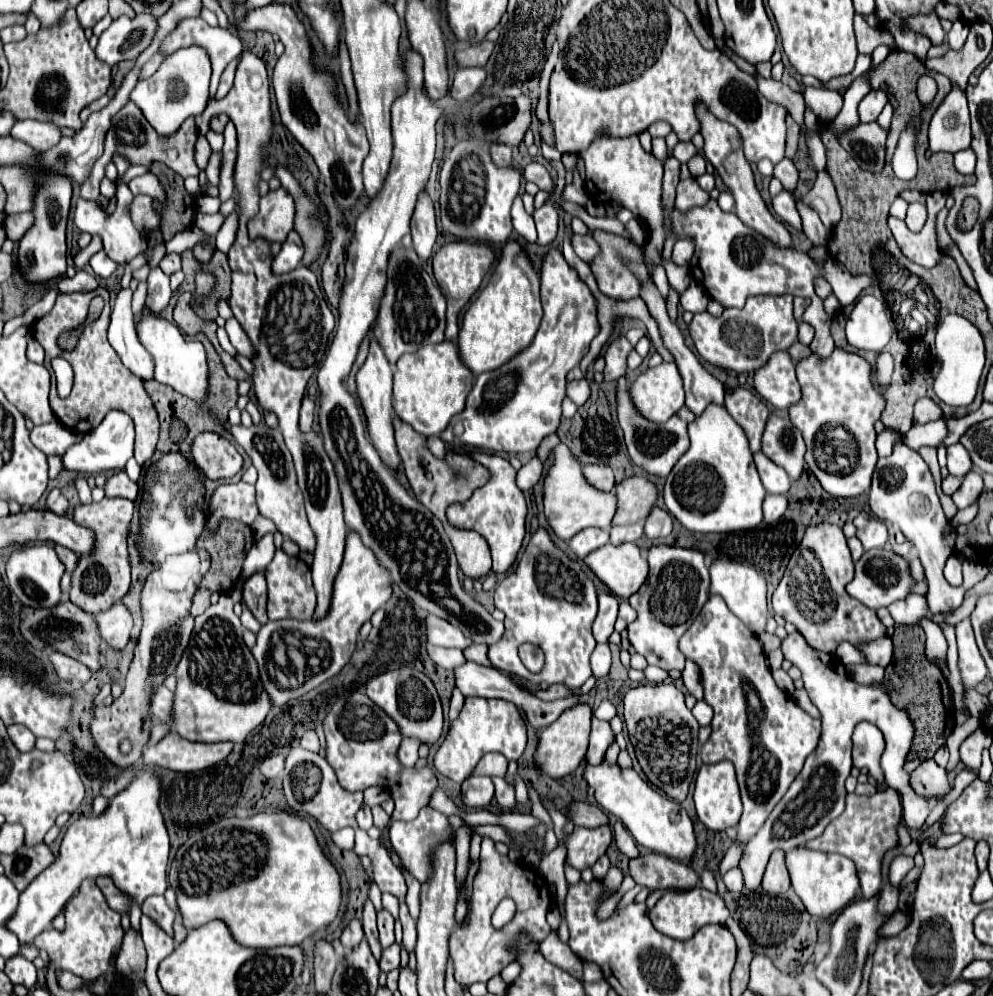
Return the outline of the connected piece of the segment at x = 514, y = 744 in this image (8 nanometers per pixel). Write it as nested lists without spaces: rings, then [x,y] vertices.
[[[467,697],[463,711],[459,717],[449,725],[447,737],[435,753],[433,767],[453,779],[455,783],[462,784],[467,777],[473,775],[477,763],[483,759],[485,753],[501,753],[507,759],[519,759],[523,755],[527,743],[527,727],[521,711],[503,699],[481,699],[481,697]]]

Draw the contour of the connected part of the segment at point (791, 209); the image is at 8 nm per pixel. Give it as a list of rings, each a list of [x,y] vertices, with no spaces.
[[[783,189],[779,195],[773,197],[773,209],[775,209],[775,213],[777,213],[783,221],[787,221],[789,225],[801,229],[801,217],[799,217],[799,213],[797,213],[797,209],[795,209],[795,199],[793,199],[785,189]]]

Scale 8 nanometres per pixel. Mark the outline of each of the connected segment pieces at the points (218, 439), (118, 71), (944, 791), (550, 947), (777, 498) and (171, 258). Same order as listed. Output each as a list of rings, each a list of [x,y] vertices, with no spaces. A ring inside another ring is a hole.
[[[199,433],[191,445],[193,465],[209,479],[227,479],[241,471],[243,457],[221,435]]]
[[[123,61],[123,63],[117,63],[113,67],[113,81],[111,81],[111,87],[107,91],[109,97],[113,97],[113,93],[117,93],[117,87],[121,87],[121,81],[125,79],[125,73],[133,69],[133,61]]]
[[[927,759],[917,771],[911,773],[911,787],[931,801],[945,799],[951,793],[951,783],[945,769],[939,767],[933,759]]]
[[[551,931],[551,935],[539,945],[539,953],[545,959],[549,959],[551,963],[569,971],[573,977],[577,977],[577,979],[583,977],[583,961],[569,949],[569,945],[565,945],[557,939],[555,931]]]
[[[767,495],[763,501],[763,515],[765,523],[777,521],[787,511],[787,497],[785,495]]]
[[[177,253],[165,255],[159,267],[161,267],[161,269],[163,269],[163,273],[167,273],[167,275],[171,275],[171,273],[179,271],[179,269],[181,269],[181,255],[177,255]]]

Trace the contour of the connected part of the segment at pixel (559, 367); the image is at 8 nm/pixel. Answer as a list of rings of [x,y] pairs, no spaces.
[[[551,249],[541,261],[541,303],[545,315],[537,337],[531,341],[529,349],[517,353],[517,357],[501,365],[501,369],[493,369],[493,373],[481,373],[481,377],[475,377],[475,385],[467,397],[465,411],[455,415],[449,427],[441,433],[441,439],[445,443],[455,447],[485,447],[497,453],[529,453],[537,451],[541,441],[557,431],[563,417],[561,403],[565,399],[565,377],[573,367],[579,365],[583,355],[589,351],[591,341],[601,329],[597,321],[597,301],[593,293],[577,275],[577,271],[565,261],[559,249]]]

